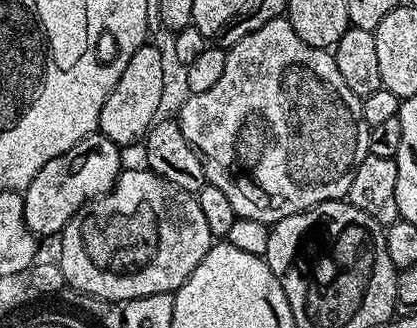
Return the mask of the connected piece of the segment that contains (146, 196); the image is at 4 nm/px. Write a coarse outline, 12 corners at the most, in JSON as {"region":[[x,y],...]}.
{"region":[[124,169],[58,242],[64,283],[174,294],[213,245],[198,197]]}

